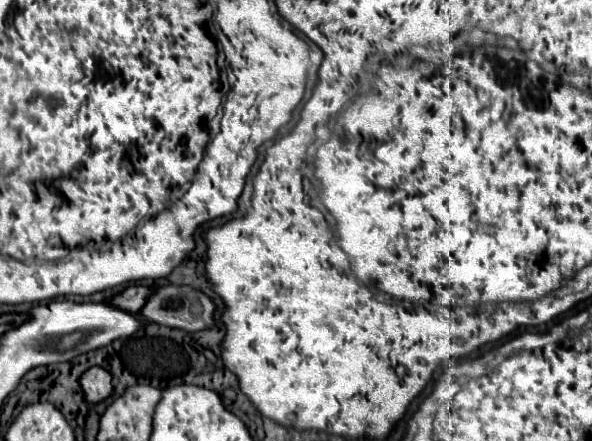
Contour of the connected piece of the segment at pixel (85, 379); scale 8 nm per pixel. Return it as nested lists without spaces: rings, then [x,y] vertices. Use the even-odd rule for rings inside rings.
[[[92,367],[80,377],[80,385],[88,403],[100,403],[112,395],[112,373],[102,367]]]

